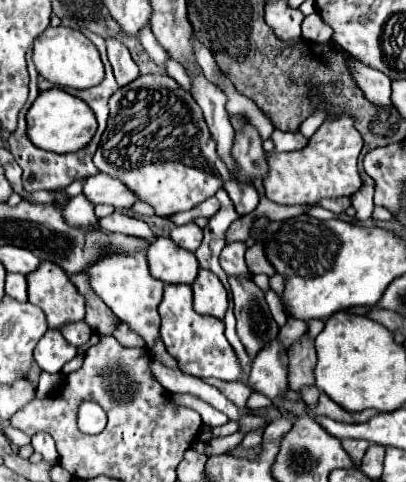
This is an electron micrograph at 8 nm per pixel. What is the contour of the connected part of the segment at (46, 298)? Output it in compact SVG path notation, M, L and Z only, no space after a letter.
M42 262L28 278L28 302L42 308L48 328L60 330L66 324L84 320L84 296L78 294L68 274L52 262Z

